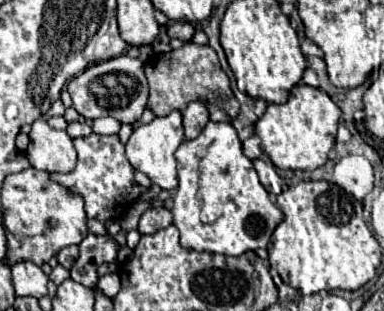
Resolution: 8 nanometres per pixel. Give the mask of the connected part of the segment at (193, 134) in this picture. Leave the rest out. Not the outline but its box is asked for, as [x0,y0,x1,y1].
[183,102,209,140]

